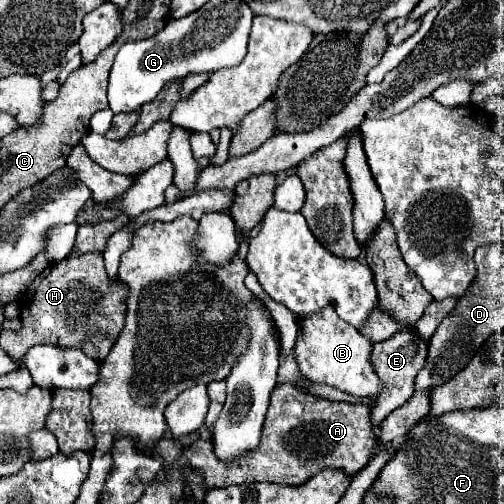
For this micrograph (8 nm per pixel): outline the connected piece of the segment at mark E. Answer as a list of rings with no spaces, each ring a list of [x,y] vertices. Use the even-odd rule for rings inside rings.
[[[400,331],[398,335],[374,343],[372,349],[372,365],[378,373],[378,377],[384,381],[384,389],[380,393],[380,397],[374,399],[374,407],[372,407],[372,423],[374,427],[380,425],[382,419],[386,419],[394,409],[402,407],[414,393],[414,381],[418,371],[426,365],[426,357],[428,357],[428,341],[422,335],[414,335],[412,331]]]

